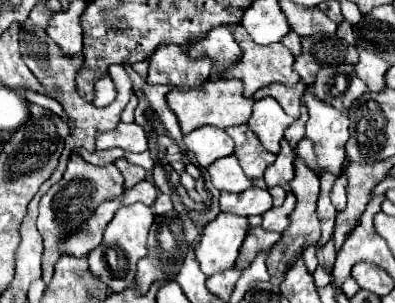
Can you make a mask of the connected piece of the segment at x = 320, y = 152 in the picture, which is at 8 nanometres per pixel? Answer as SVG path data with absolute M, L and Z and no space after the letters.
M311 89L305 91L303 103L309 109L309 121L307 121L307 139L315 145L315 157L321 171L331 171L335 177L341 177L345 167L345 143L349 139L349 117L347 113L337 111L335 107L319 101Z

